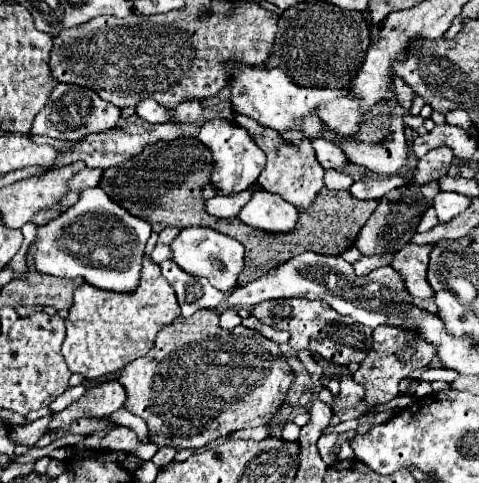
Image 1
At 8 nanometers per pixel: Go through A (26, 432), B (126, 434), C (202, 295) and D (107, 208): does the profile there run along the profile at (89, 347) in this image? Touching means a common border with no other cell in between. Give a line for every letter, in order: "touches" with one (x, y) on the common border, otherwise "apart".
A: apart
B: apart
C: touches (171, 288)
D: touches (119, 292)

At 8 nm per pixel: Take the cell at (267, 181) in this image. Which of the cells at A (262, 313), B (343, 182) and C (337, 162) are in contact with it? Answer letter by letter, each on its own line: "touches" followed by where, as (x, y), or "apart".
A: apart
B: touches (323, 179)
C: touches (316, 157)

